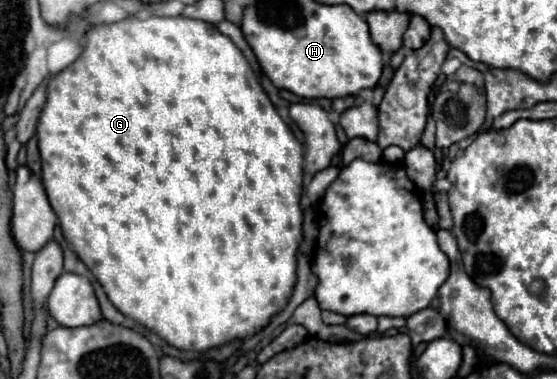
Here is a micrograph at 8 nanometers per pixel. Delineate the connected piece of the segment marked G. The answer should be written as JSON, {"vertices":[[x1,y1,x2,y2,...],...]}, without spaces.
{"vertices":[[128,17,112,25,92,27,84,53,48,83,48,99,36,133,42,157,42,183,60,219,62,233,120,313,176,349,204,353,236,339,252,337,288,305,298,281,296,253,302,243,300,195,304,193,304,149,270,103,242,51,212,23,188,17]]}

